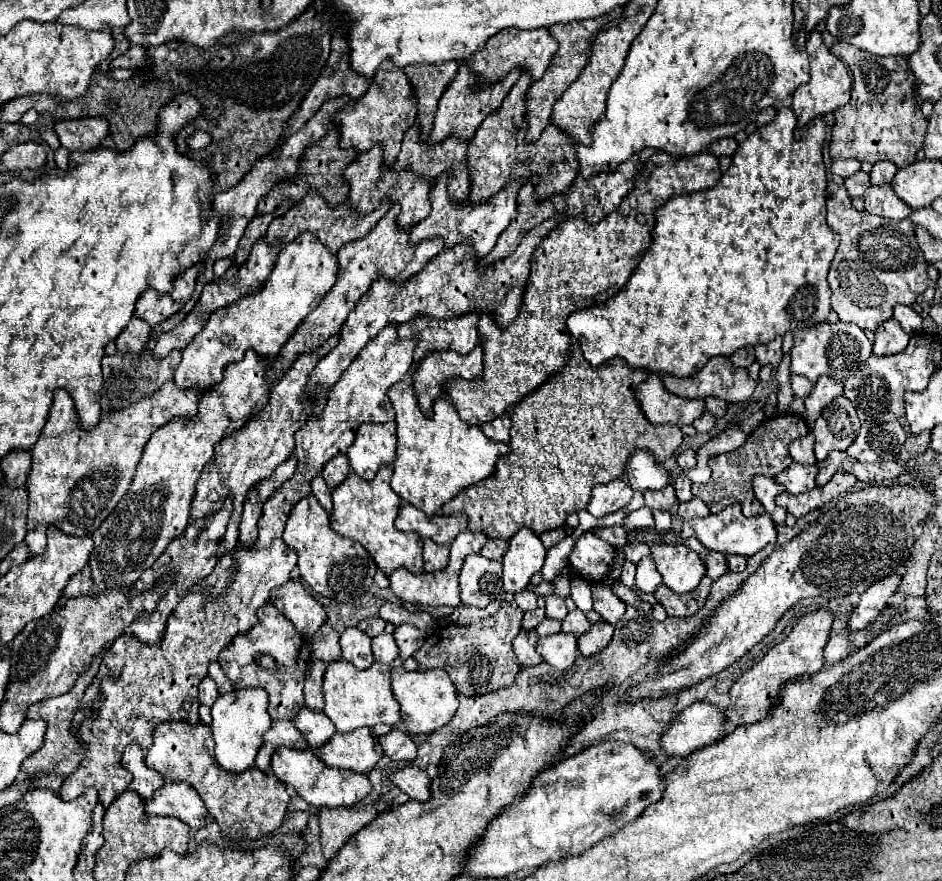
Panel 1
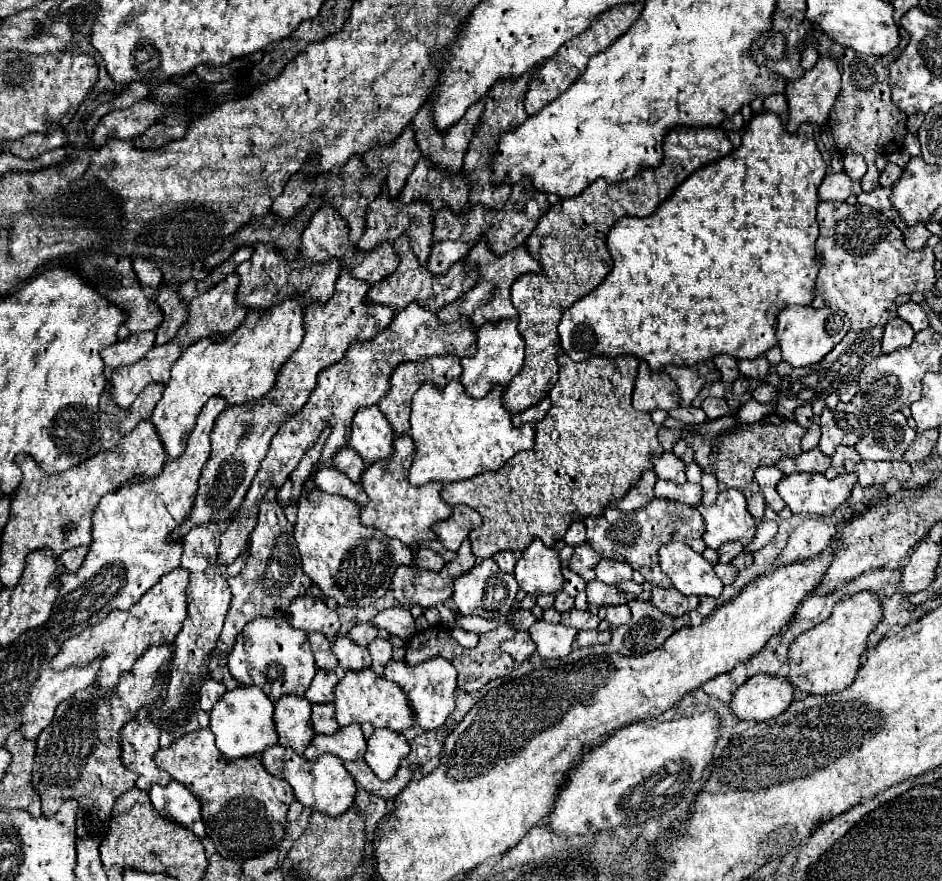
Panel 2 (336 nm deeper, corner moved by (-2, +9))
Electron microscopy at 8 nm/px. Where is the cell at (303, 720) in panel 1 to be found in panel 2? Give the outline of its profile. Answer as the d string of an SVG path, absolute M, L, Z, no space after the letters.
M332 703L312 705L312 725L316 733L326 733L326 735L336 733L340 725L336 723L336 717L334 717L334 705Z

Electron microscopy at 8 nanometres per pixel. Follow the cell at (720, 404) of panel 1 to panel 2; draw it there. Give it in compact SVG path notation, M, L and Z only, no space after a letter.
M718 397L704 399L702 409L708 415L708 419L718 419L718 417L724 417L724 415L734 415L734 411L730 409L730 405L728 405L728 401L724 397L722 399L718 399Z

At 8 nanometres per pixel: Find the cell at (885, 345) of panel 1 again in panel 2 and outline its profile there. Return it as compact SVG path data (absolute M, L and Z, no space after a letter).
M896 317L890 323L886 323L886 327L884 327L882 353L892 353L900 347L908 347L912 343L912 339L914 339L912 327L904 319Z

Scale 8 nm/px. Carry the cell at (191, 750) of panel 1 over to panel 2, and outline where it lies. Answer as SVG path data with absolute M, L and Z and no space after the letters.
M196 729L190 731L176 741L172 741L170 747L158 749L154 755L154 761L160 769L164 769L174 781L182 783L192 795L202 803L202 819L206 825L206 835L214 841L216 851L222 857L228 859L250 859L260 853L266 853L274 849L284 831L286 831L286 811L290 803L294 801L294 791L282 777L272 777L262 761L258 757L240 757L240 759L226 759L216 743L214 733L210 729Z

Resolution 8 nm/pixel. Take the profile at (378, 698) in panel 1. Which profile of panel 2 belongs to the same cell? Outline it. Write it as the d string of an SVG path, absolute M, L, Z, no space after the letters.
M372 669L346 671L346 675L338 681L334 689L334 705L336 721L340 727L346 727L350 723L372 723L374 727L404 731L414 723L412 709L400 687L394 685L392 681L386 681L384 677L376 677Z

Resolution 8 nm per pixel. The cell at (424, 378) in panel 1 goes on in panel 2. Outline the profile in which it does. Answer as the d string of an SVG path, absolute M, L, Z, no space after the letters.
M502 319L494 325L482 325L478 329L478 353L476 357L462 359L462 385L468 397L484 397L496 385L508 385L510 379L522 369L524 341L516 331L514 319Z

